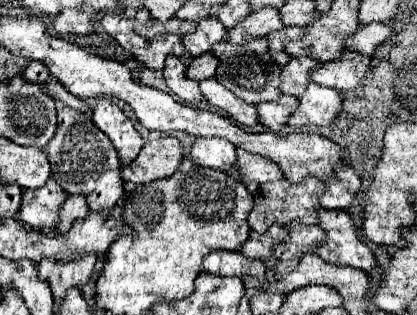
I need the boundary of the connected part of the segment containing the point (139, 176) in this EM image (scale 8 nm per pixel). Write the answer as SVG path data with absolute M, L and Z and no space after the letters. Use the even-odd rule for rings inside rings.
M160 138L156 142L148 140L148 142L144 142L138 158L132 160L132 164L120 166L122 180L128 182L128 184L146 184L146 182L152 182L152 180L158 180L158 178L164 178L164 176L172 176L176 172L176 168L180 166L182 156L184 156L182 144L176 138Z

